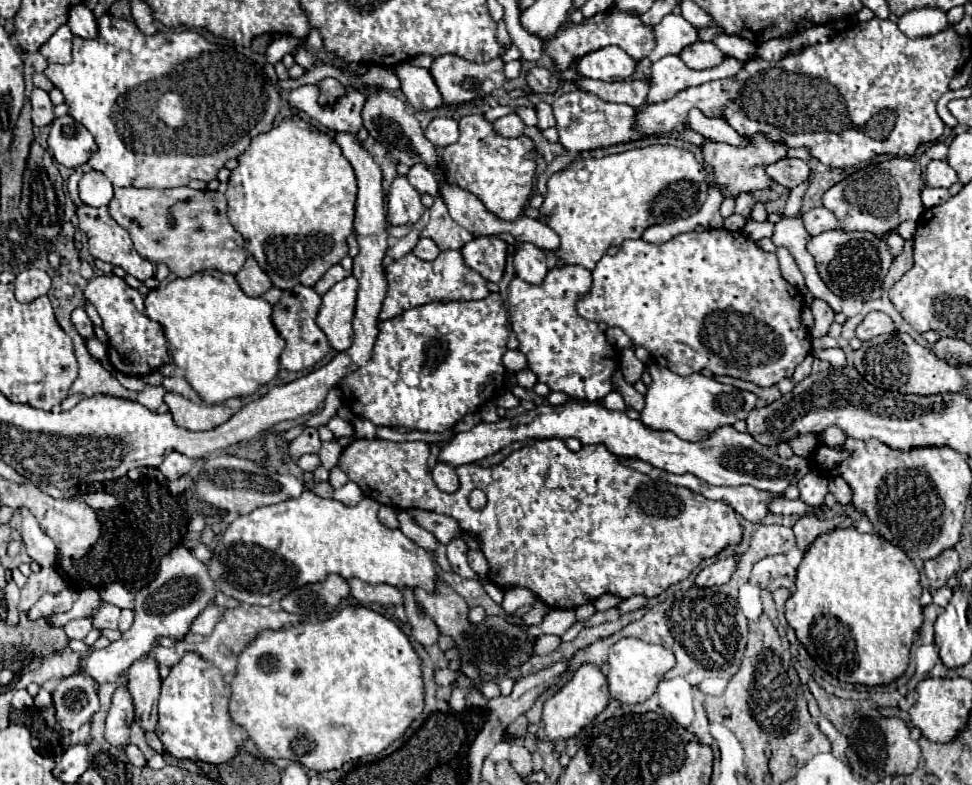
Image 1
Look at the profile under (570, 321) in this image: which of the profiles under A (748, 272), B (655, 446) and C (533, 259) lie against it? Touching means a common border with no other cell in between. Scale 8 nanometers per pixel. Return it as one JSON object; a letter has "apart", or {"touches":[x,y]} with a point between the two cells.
{"A":{"touches":[584,296]},"B":{"touches":[585,399]},"C":{"touches":[530,282]}}

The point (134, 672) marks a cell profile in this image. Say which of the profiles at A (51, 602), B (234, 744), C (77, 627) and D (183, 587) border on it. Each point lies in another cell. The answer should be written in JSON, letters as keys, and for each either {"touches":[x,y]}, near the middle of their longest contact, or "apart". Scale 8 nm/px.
{"A":"apart","B":{"touches":[158,704]},"C":"apart","D":{"touches":[136,660]}}

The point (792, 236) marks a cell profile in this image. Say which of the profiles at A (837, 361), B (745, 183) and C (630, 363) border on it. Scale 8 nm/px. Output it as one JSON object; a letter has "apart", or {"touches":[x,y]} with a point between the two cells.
{"A":"apart","B":"apart","C":"apart"}

